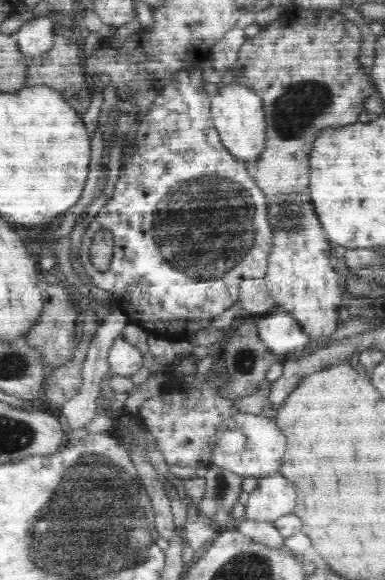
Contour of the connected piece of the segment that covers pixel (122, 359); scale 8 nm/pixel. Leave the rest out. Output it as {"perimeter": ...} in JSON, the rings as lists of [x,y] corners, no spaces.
{"perimeter":[[[118,337],[108,353],[109,370],[112,376],[131,376],[142,367],[143,353]]]}

